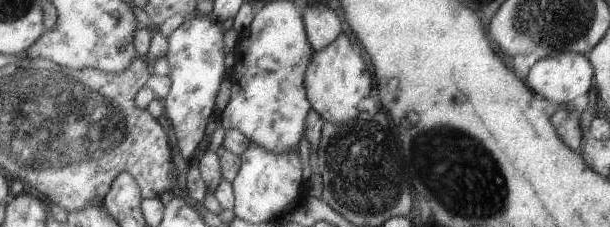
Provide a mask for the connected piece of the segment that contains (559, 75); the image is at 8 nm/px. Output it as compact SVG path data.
M560 51L549 56L537 59L529 66L526 75L526 85L533 93L540 93L542 97L554 103L570 103L572 99L579 95L584 95L593 83L593 69L590 62L573 51Z

